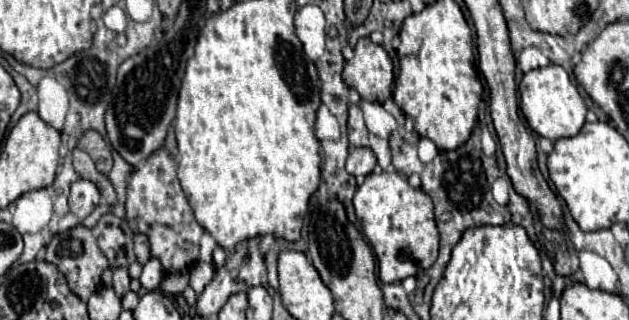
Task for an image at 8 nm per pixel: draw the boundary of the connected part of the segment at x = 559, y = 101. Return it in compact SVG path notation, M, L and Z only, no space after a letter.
M548 65L524 73L520 81L520 109L528 125L540 135L552 141L562 137L574 137L586 121L586 105L576 85L572 85L568 73L560 65Z

